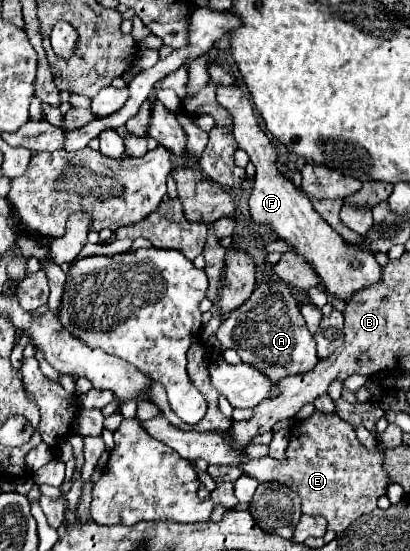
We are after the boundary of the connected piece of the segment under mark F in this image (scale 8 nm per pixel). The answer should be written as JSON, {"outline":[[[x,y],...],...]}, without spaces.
{"outline":[[[221,87],[221,91],[217,91],[217,101],[233,117],[233,135],[239,147],[247,151],[251,163],[257,169],[255,187],[249,199],[249,213],[253,223],[271,225],[271,229],[277,233],[279,239],[291,243],[295,247],[295,253],[303,255],[309,261],[309,265],[313,265],[313,269],[321,275],[325,289],[331,291],[333,297],[349,299],[351,293],[355,293],[357,289],[375,285],[381,279],[381,267],[375,261],[375,257],[353,245],[347,245],[345,239],[333,227],[329,227],[327,221],[313,209],[305,193],[297,189],[291,181],[287,181],[285,175],[279,173],[277,151],[271,145],[265,131],[259,127],[253,105],[245,97],[245,93],[239,87]]]}

